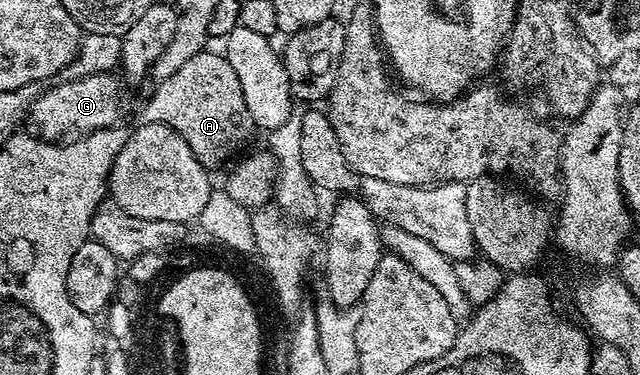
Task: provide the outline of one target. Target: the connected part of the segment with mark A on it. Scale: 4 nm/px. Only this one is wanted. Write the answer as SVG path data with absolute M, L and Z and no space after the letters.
M205 50L176 70L170 78L159 81L156 85L150 102L141 110L137 123L139 125L164 124L179 133L184 141L193 150L199 162L205 168L214 170L216 166L225 162L226 158L242 147L254 133L255 125L246 110L244 95L240 81L230 62L223 53Z

